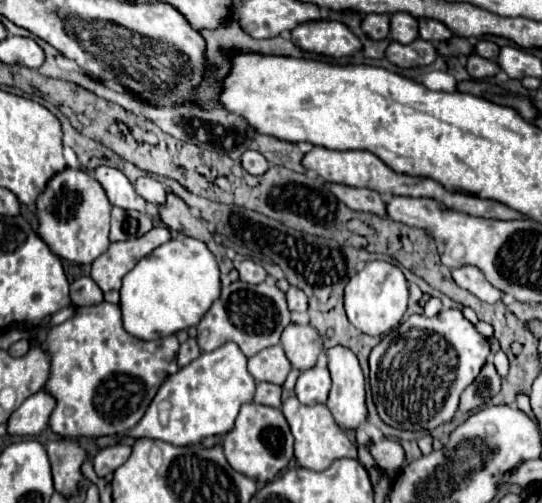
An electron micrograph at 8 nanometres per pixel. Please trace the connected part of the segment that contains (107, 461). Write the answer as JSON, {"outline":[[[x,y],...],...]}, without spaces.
{"outline":[[[117,444],[103,448],[95,458],[93,458],[93,470],[99,478],[105,478],[109,472],[115,472],[125,460],[131,456],[131,446],[127,444]]]}

